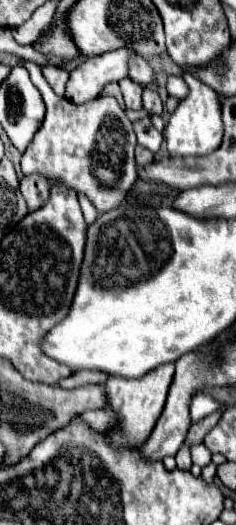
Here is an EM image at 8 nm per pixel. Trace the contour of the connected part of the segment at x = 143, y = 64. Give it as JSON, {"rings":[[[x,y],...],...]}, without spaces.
{"rings":[[[134,55],[130,59],[130,73],[128,73],[128,77],[132,81],[140,83],[140,85],[150,85],[150,83],[154,83],[156,73],[154,73],[152,65],[146,59],[142,59],[140,55]]]}

